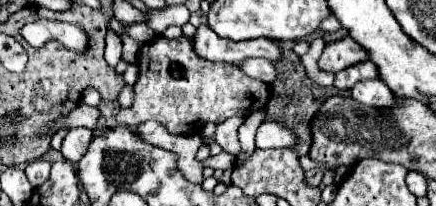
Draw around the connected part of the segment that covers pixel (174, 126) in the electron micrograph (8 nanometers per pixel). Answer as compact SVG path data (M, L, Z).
M157 37L143 45L137 61L139 79L133 85L133 103L115 115L125 127L137 127L147 119L155 119L173 135L195 135L201 133L201 125L205 123L223 123L235 113L263 109L269 101L269 91L263 81L247 77L235 65L201 59L187 37Z

